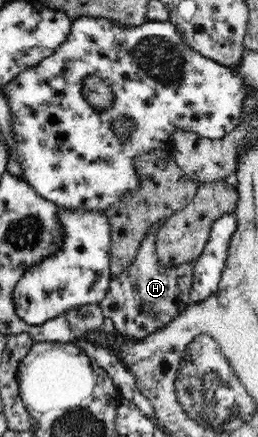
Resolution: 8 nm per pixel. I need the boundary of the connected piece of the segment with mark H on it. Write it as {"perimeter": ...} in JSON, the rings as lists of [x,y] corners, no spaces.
{"perimeter":[[[153,224],[127,270],[110,281],[109,291],[99,304],[103,315],[115,324],[115,334],[124,334],[137,341],[143,341],[151,333],[165,328],[190,305],[193,282],[194,261],[180,264],[174,269],[161,266],[156,252],[156,232],[161,224]]]}

